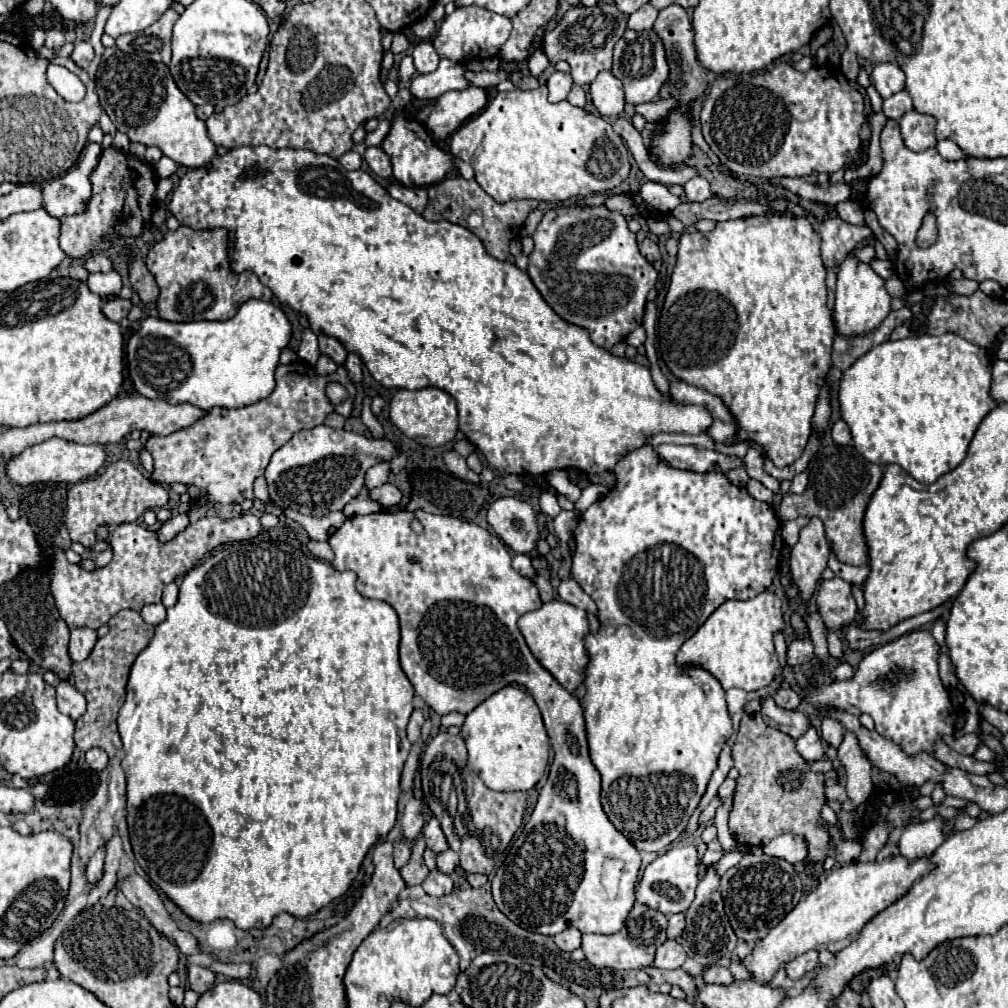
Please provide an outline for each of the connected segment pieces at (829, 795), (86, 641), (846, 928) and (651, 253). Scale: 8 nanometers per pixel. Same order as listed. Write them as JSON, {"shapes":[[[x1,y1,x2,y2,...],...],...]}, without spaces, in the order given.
{"shapes":[[[839,780,834,786,825,786,825,795,828,800,838,800,841,803,847,800,846,789]],[[77,627,71,631,71,641,69,641,69,655,73,661,83,661,89,657,97,643,97,631,87,629,87,627]],[[901,855,887,857,875,863,857,861,833,869,825,879,819,881,819,885,807,895,805,901,799,901,795,909,769,931,765,939,755,943,753,951,741,961,741,965,749,971,753,981,769,983,783,963,793,961,801,953,807,953,811,949,831,953,841,951,853,939,857,939,857,933,869,919,873,919,879,911,903,897,907,889,929,869,931,861,927,857,907,861]],[[649,237,639,245,639,249,641,249,641,253,643,253,643,257,649,261,649,263,655,263,655,261,659,261,661,259,661,251,659,251,659,245,655,243,655,241,651,241]]]}

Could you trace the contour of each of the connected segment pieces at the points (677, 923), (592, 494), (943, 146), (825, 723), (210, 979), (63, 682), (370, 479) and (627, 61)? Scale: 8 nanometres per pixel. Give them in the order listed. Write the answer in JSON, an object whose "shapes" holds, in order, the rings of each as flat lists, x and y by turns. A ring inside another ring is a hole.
{"shapes":[[[677,913,677,915,669,915,669,939,679,937,685,929,685,913]],[[589,485,589,487,585,487,585,489,583,489,583,495,581,495,579,501,575,503,575,513,581,515,591,503,595,503,595,501,601,499,603,495,607,495,607,491,609,491,609,487,605,487,605,485]],[[939,141,937,143,937,151,945,157,945,159,951,159,951,161,957,161,961,157,965,157,965,153,959,149,959,145,955,145,953,141]],[[829,715,821,719,821,737,831,747,839,747,839,743,843,741,843,735,845,735,845,727,837,719,833,719]],[[189,965,187,977,189,977,191,989,197,991,197,993,205,993,215,983,215,973,207,967,201,967,201,965]],[[59,679,57,683,57,705,59,711,77,719,81,713,85,713,85,695,77,691,77,687,69,679]],[[377,463,377,465,373,465,367,471,367,475,365,475,365,487,367,489,381,487,383,483,387,483,387,477,389,477,389,463]],[[627,29,625,35,615,45,611,73,617,79,623,81,627,103,639,105,639,103,653,101,659,95,661,87,669,79,669,61,667,61,661,37,653,29,651,31,631,31,631,29]]]}

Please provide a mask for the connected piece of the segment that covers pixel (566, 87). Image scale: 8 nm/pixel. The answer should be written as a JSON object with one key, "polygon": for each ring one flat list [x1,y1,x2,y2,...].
{"polygon":[[555,71,555,73,553,73,549,79,547,79,549,101,551,101,551,103,557,103,557,101,563,101,563,99,567,99,567,95,569,95,571,87,573,87,571,75,569,75,569,73]]}

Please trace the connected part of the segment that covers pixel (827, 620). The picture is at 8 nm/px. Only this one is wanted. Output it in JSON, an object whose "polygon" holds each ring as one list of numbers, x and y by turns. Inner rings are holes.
{"polygon":[[839,577,821,581,817,591,817,607,823,623,833,631,841,631,843,627,851,625,857,615,851,585]]}

